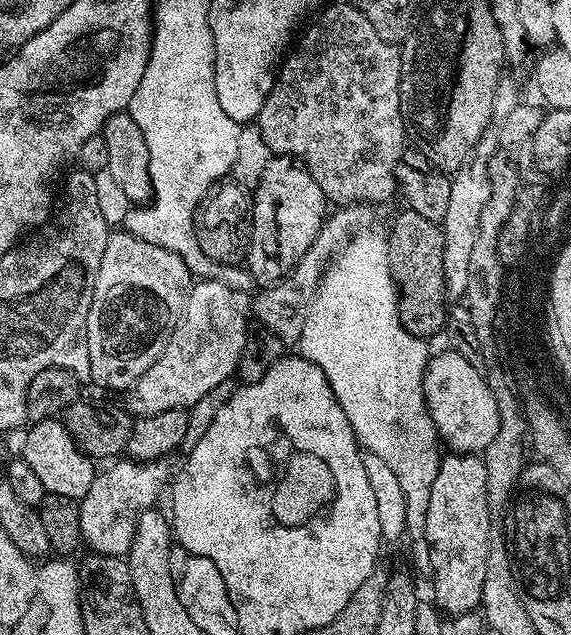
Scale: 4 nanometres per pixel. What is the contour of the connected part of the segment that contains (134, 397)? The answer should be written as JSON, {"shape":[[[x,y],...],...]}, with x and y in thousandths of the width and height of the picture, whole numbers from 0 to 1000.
{"shape":[[[352,439],[335,447],[322,474],[322,491],[308,506],[294,540],[277,569],[222,611],[221,641],[233,655],[250,657],[298,644],[320,647],[338,641],[368,613],[401,602],[413,591],[424,543],[438,520],[427,504],[413,465],[385,439]]]}

